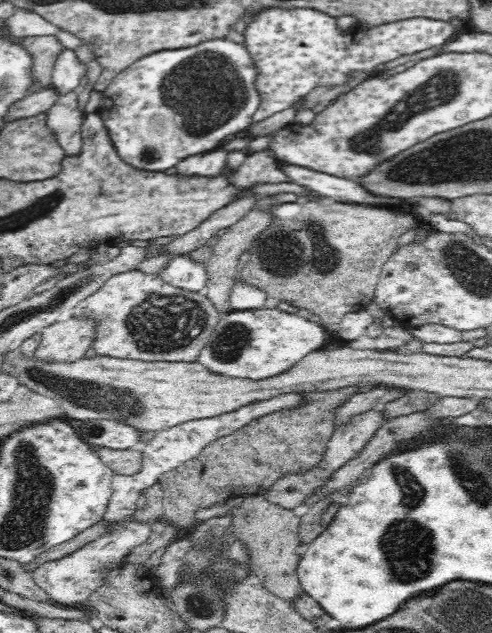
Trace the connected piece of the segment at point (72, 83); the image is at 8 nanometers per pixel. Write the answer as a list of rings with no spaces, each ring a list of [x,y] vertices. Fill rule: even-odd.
[[[65,48],[56,59],[52,68],[51,86],[60,92],[78,91],[80,80],[86,76],[88,66],[82,63],[74,50]]]

